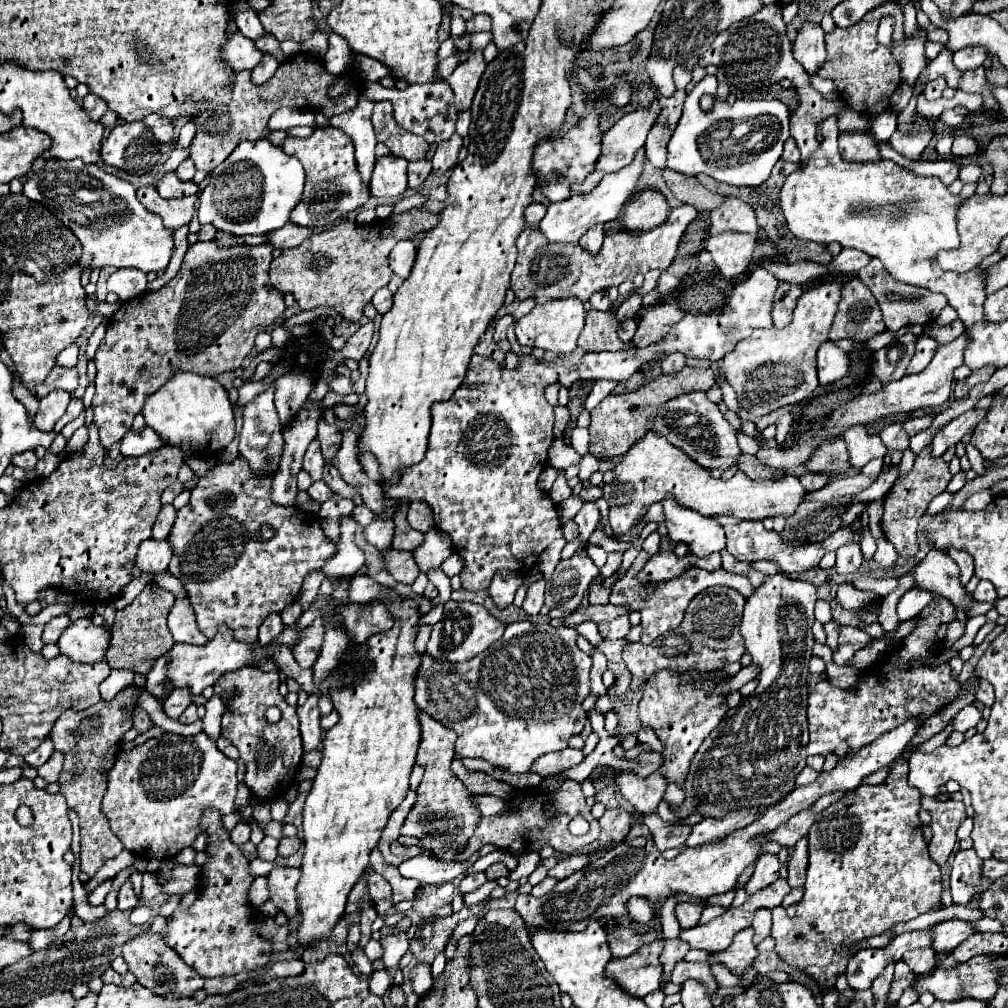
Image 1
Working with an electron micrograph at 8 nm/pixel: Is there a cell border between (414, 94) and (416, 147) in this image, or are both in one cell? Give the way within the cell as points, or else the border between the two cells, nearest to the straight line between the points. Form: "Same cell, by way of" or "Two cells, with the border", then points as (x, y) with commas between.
Two cells, with the border (374, 102), (391, 101), (393, 117), (397, 125), (405, 131), (409, 131), (409, 133), (420, 135), (430, 144)

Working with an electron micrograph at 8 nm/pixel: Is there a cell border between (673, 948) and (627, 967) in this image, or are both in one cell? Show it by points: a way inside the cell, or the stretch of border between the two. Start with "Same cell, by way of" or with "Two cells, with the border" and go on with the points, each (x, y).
Two cells, with the border (660, 940), (660, 942), (662, 943), (662, 951), (659, 959), (663, 968), (663, 984)

